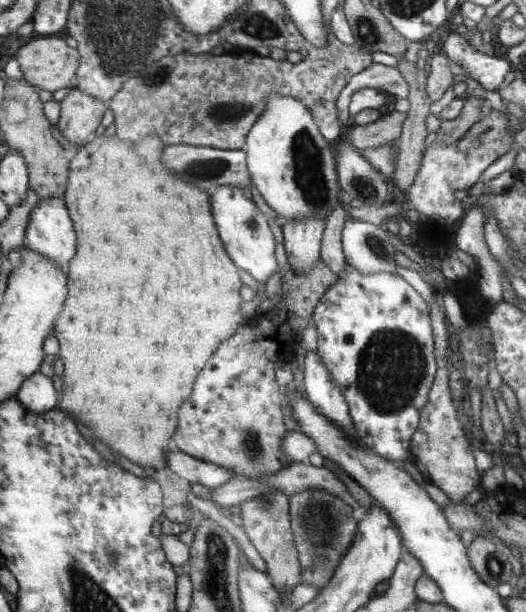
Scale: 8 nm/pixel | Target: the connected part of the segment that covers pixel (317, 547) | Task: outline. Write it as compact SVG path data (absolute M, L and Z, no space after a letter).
M322 488L304 490L290 497L292 531L303 568L301 583L313 584L320 589L330 582L336 566L349 551L357 531L352 512L352 508L338 496Z

